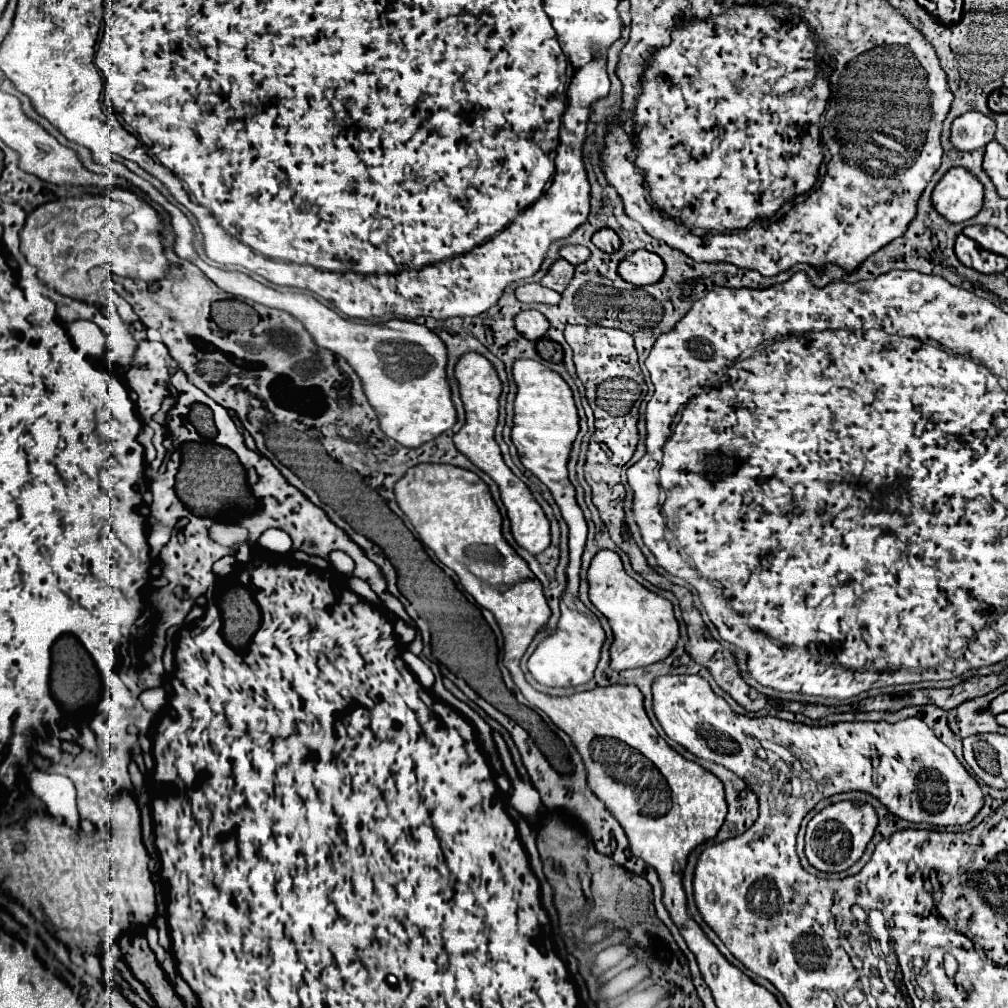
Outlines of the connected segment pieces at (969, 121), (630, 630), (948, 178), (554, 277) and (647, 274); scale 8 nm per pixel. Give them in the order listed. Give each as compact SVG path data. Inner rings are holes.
M966 112L952 122L950 142L962 152L972 152L984 148L990 140L994 140L994 132L994 120L978 112Z
M600 550L592 558L592 564L588 568L588 582L592 604L610 620L614 632L614 642L610 648L612 670L642 668L670 656L680 638L680 626L674 618L670 600L650 592L632 576L628 576L620 556L612 550Z
M966 168L948 170L932 192L936 212L954 224L974 218L982 208L982 198L984 186Z
M558 258L558 260L550 266L548 274L540 280L540 284L546 286L546 288L552 288L552 290L556 290L556 292L564 292L572 278L574 278L574 266L572 266L570 262L566 262L564 258Z
M636 250L618 264L618 274L634 286L656 284L664 274L662 258L648 250Z

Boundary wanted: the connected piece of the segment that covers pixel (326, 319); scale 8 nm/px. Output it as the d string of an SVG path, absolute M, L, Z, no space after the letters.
M290 304L290 314L304 322L314 342L348 360L364 384L364 394L374 406L384 434L398 444L418 448L456 424L456 408L446 378L446 344L424 324L394 318L390 328L382 324L358 324L344 320L332 308Z

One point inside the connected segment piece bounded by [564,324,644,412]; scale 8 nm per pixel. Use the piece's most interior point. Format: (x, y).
(600, 353)

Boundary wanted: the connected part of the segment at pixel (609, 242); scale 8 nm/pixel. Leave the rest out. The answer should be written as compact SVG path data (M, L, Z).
M610 228L598 230L598 232L592 236L592 242L594 242L602 252L608 252L608 254L612 254L612 252L616 252L616 250L620 248L620 238L618 238L618 234L616 234L614 230L610 230Z

